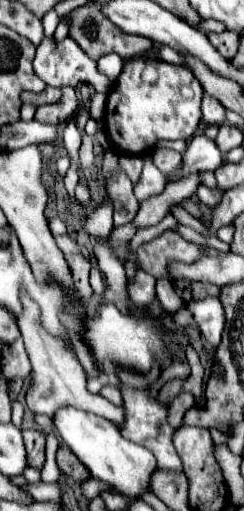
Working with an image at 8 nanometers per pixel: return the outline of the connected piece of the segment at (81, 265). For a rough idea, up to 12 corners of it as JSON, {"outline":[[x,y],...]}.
{"outline":[[69,234],[56,236],[75,289],[85,301],[93,295],[89,285],[91,263]]}

